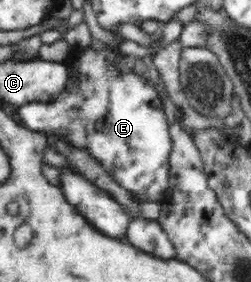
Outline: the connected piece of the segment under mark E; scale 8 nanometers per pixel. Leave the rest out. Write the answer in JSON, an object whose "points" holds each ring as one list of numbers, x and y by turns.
{"points":[[85,48,79,56,79,84,73,80,66,84,57,100,47,102,27,102,16,107,21,124,33,131,46,132,48,136,64,136,64,140,77,148,87,148,103,166,113,174,113,179,121,188,127,189,139,203,143,200,159,200,168,190,170,182,169,154,171,152,171,137,169,123,163,110,161,99,157,95,151,81,141,75,117,74,111,66,117,60,114,52,94,52]]}

